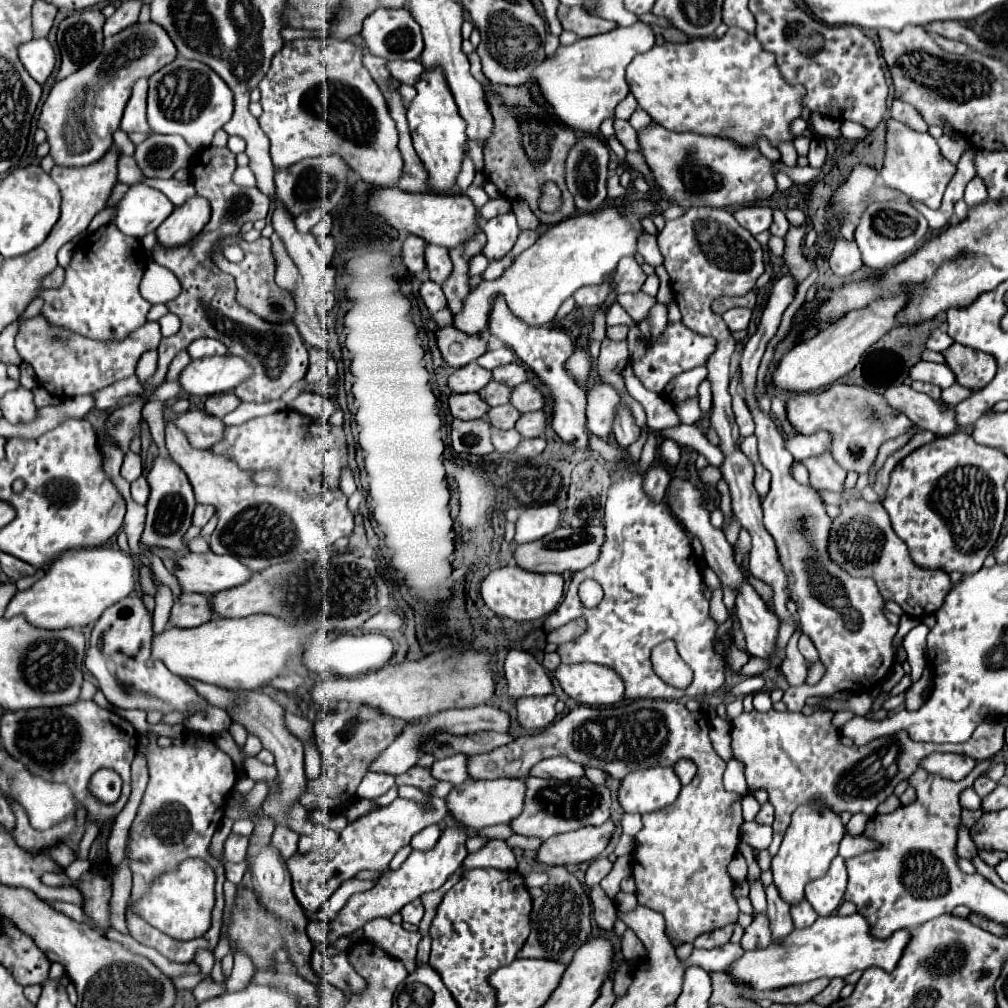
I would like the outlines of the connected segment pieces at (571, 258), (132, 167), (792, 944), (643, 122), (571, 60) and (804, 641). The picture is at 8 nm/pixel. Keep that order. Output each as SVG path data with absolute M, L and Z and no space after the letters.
M635 202L625 208L627 216L619 216L617 206L609 204L593 214L575 214L543 232L539 240L521 252L513 264L495 280L483 280L463 300L463 308L453 316L453 326L465 334L479 336L489 330L489 314L495 296L503 296L507 308L529 326L549 324L557 308L587 284L601 284L603 276L617 268L623 256L637 252L637 236L641 234L641 218L653 216L651 202Z
M121 156L119 158L119 182L133 186L143 180L145 176L143 176L143 170L137 166L137 162L131 156Z
M859 914L851 916L825 916L817 918L809 928L793 930L787 938L771 944L767 948L755 948L745 952L739 960L735 960L727 974L733 984L743 984L753 990L777 990L803 982L811 982L817 978L839 978L847 976L855 970L867 970L871 966L883 968L891 972L909 940L907 930L899 930L889 938L873 938L869 934L869 924Z
M637 108L637 110L635 110L635 114L631 116L631 120L629 120L629 122L631 122L631 126L633 126L633 128L639 132L643 126L647 128L647 126L651 124L651 116L649 116L645 110Z
M637 22L613 32L579 38L571 46L559 46L557 54L547 56L531 74L545 102L553 108L555 118L577 132L597 134L603 120L613 118L615 106L627 96L625 68L637 56L655 46L653 30Z
M801 634L801 638L799 638L799 652L801 652L807 660L811 660L811 662L817 662L817 660L819 660L817 648L813 646L811 638L809 638L809 636L805 636L805 634Z

